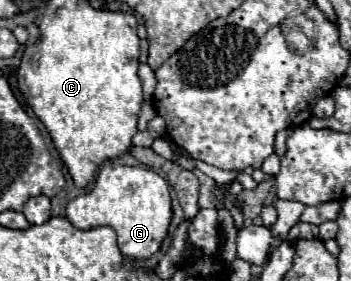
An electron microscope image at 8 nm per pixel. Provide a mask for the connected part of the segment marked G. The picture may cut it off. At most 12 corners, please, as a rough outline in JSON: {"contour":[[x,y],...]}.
{"contour":[[104,164],[68,202],[80,230],[104,224],[120,252],[146,260],[170,226],[168,182]]}

